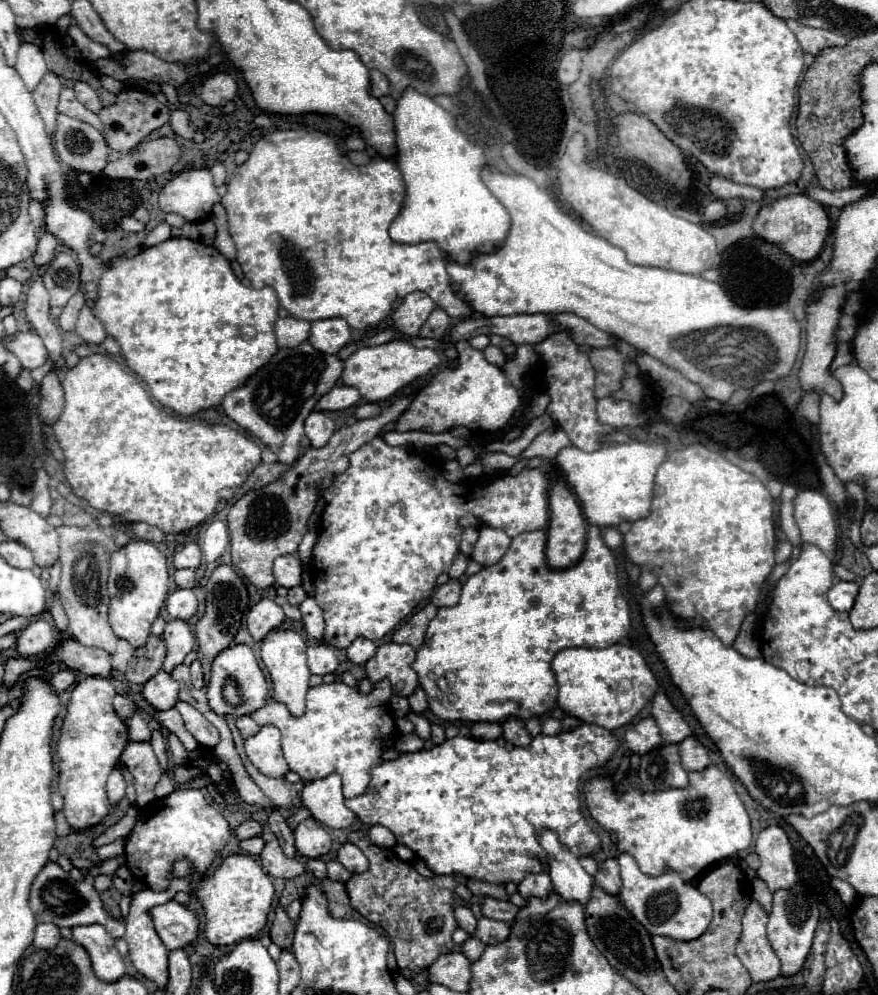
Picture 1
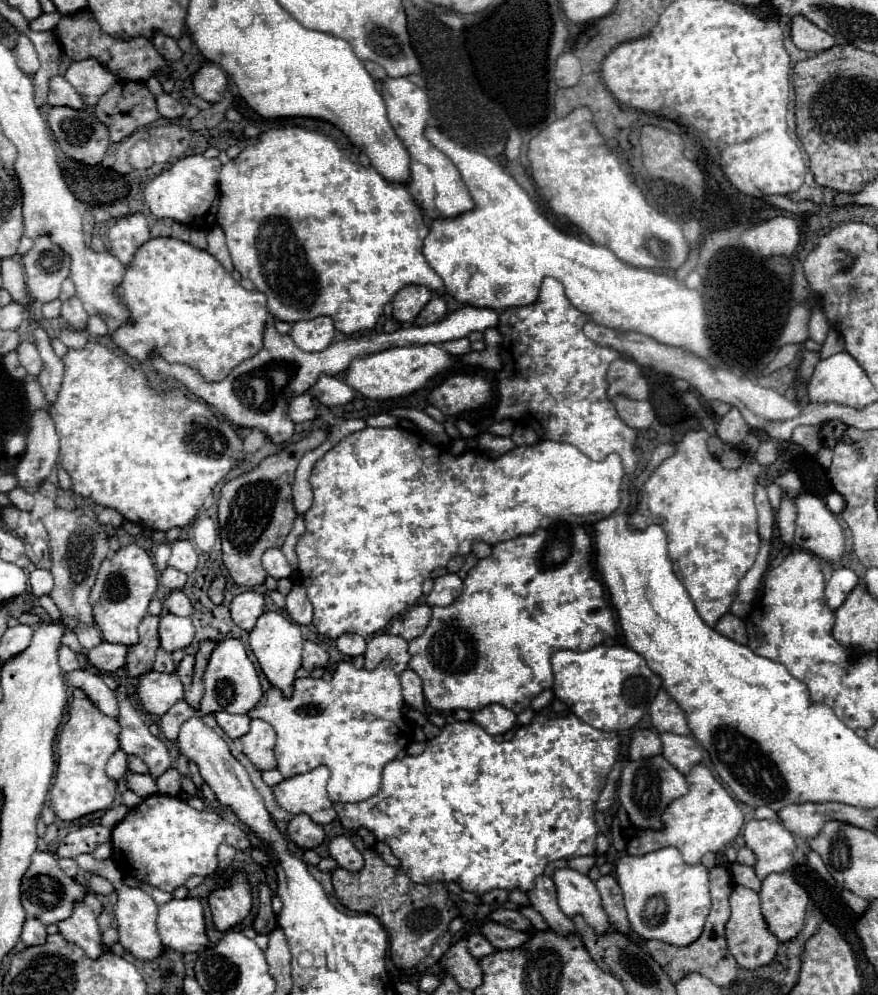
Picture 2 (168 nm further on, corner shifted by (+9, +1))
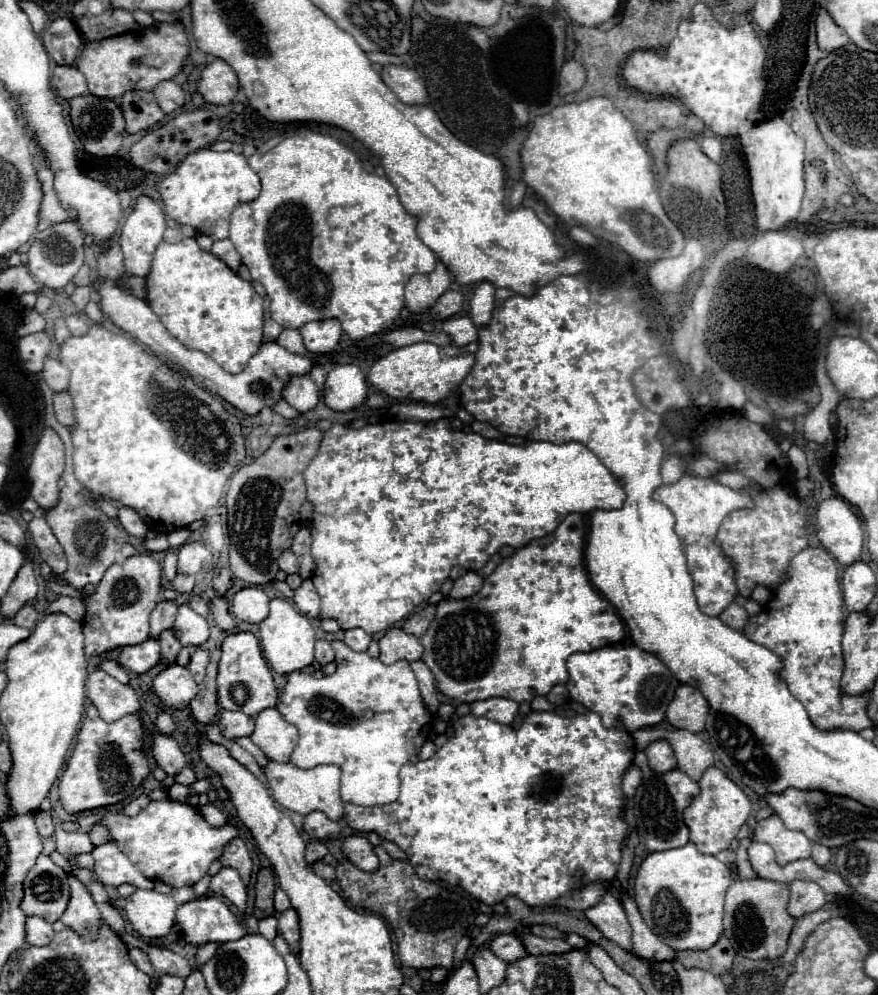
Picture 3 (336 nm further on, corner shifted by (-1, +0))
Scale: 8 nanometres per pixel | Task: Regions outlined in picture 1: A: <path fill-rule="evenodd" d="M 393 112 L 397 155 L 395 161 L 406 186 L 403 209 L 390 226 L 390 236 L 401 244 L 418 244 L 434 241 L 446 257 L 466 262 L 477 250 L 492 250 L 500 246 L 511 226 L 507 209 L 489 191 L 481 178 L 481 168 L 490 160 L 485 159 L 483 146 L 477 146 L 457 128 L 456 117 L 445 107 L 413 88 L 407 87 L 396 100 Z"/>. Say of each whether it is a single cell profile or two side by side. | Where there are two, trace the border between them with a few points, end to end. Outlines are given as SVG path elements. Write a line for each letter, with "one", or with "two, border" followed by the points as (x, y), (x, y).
A: one

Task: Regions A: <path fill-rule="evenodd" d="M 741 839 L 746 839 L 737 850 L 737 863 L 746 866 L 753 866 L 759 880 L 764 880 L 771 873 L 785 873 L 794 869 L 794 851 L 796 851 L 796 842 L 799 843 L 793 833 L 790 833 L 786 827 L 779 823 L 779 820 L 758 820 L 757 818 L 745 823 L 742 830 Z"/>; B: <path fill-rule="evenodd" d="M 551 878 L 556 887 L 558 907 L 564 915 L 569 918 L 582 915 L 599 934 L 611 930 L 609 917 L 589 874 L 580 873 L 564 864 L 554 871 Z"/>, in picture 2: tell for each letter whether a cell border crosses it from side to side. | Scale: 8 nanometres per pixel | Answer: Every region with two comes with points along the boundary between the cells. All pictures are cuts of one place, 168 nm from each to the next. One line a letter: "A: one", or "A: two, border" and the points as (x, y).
A: two, border (742, 844), (755, 857), (755, 863), (752, 865)
B: one

